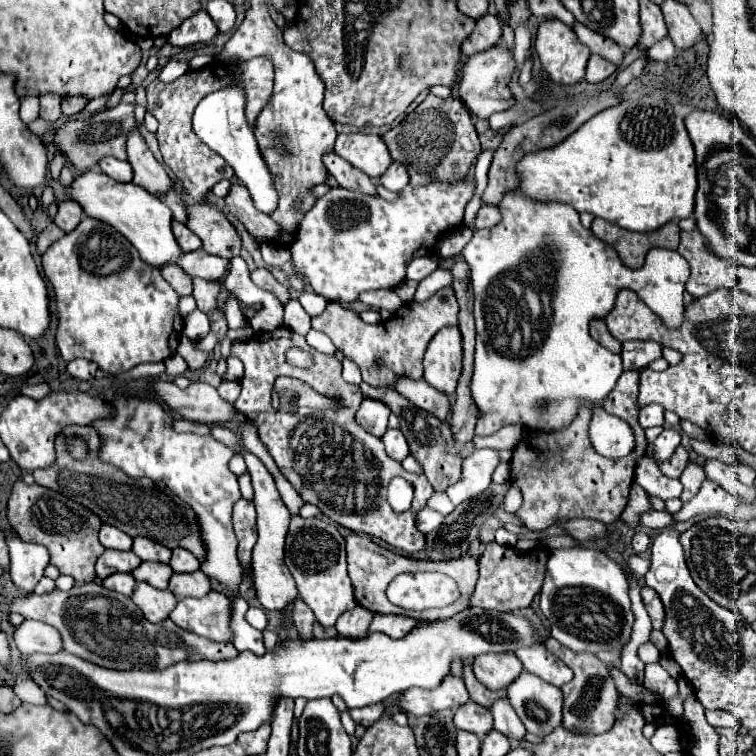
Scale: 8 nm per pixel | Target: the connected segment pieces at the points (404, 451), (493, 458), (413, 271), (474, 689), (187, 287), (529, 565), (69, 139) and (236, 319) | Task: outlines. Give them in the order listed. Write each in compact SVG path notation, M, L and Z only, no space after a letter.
M388 429L388 431L384 433L382 441L384 441L386 451L388 451L388 455L390 455L392 459L402 461L404 457L408 457L408 455L410 455L408 443L406 443L406 439L404 439L404 435L402 435L402 431L400 431L400 429Z
M480 449L470 453L462 465L462 481L446 489L450 501L454 505L460 505L468 499L478 497L484 489L488 489L498 463L498 451L494 449Z
M426 255L426 257L420 257L420 259L412 259L412 263L406 269L406 279L422 281L432 271L436 271L436 257L434 255Z
M464 665L462 677L464 677L464 683L466 683L466 687L468 687L470 699L472 699L474 703L478 703L478 705L490 707L490 703L494 703L496 699L500 699L500 697L506 695L504 689L502 689L502 691L490 691L490 689L486 689L484 685L480 685L480 681L478 681L478 679L474 677L474 673L472 673L472 665Z
M176 263L172 265L172 267L162 267L162 275L164 275L164 279L176 289L176 293L180 295L180 297L184 297L184 295L192 295L192 277L190 275L186 275Z
M488 543L484 555L480 557L480 579L472 595L472 605L492 611L514 611L520 607L530 607L534 595L542 587L546 559L548 559L546 549L534 549L528 555L520 555L512 547Z
M118 103L116 107L106 109L102 113L94 113L88 119L70 119L60 127L54 127L52 143L58 151L62 151L62 155L76 169L76 173L84 173L92 169L104 155L126 159L126 135L130 129L134 129L134 105Z
M228 291L228 297L224 301L224 315L228 319L230 329L240 329L246 325L246 319L242 317L242 311L240 311L240 303L232 291Z

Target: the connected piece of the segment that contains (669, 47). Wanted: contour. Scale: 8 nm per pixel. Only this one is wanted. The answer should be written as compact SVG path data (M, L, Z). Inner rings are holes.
M664 37L658 43L654 43L648 49L648 57L650 59L656 59L656 61L672 61L676 57L676 47L674 47L672 39L670 37Z

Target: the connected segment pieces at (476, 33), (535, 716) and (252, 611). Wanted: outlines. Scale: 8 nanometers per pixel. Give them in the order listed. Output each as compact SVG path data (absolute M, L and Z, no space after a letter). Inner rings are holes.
M486 13L480 21L476 21L476 29L472 31L472 35L468 39L464 39L462 55L466 57L466 55L474 55L476 51L484 51L484 49L496 45L500 37L502 37L500 19L496 15Z
M522 671L520 677L516 677L512 685L508 685L508 699L528 733L544 737L562 723L562 691L550 683L544 683L534 673Z
M250 607L250 609L248 609L246 621L248 621L254 629L258 629L258 631L264 631L266 625L268 625L268 619L266 619L264 609L258 609L258 607Z

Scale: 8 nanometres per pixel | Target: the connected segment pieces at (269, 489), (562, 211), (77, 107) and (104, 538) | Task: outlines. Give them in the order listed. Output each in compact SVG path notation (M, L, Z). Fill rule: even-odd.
M244 453L248 471L252 475L252 485L254 485L254 505L258 513L258 541L252 551L252 571L254 571L254 587L256 587L256 597L262 603L264 609L268 611L284 611L296 597L296 583L294 577L290 575L288 567L284 565L284 539L288 531L288 519L290 511L284 507L280 493L276 489L276 483L268 469L254 457Z
M518 189L504 195L500 213L502 221L492 229L480 229L474 233L462 251L462 257L472 271L470 281L474 289L476 317L476 353L470 395L484 413L484 417L476 423L476 435L492 435L510 423L540 429L562 429L576 417L580 401L590 401L598 407L624 371L622 357L596 343L588 333L588 323L596 317L606 317L614 307L618 291L630 289L656 315L660 315L668 327L680 327L684 313L682 293L690 275L688 263L678 251L652 249L646 255L644 267L628 269L608 243L602 243L590 229L582 227L580 217L572 207L562 203L536 203L524 197ZM544 249L548 255L534 255ZM538 401L546 401L548 407L540 411L536 407Z
M68 95L62 99L62 113L68 117L78 115L88 103L90 103L90 99L84 95Z
M102 525L100 543L106 549L116 549L116 551L130 551L132 549L132 537L118 531L116 527L110 527L110 525Z

